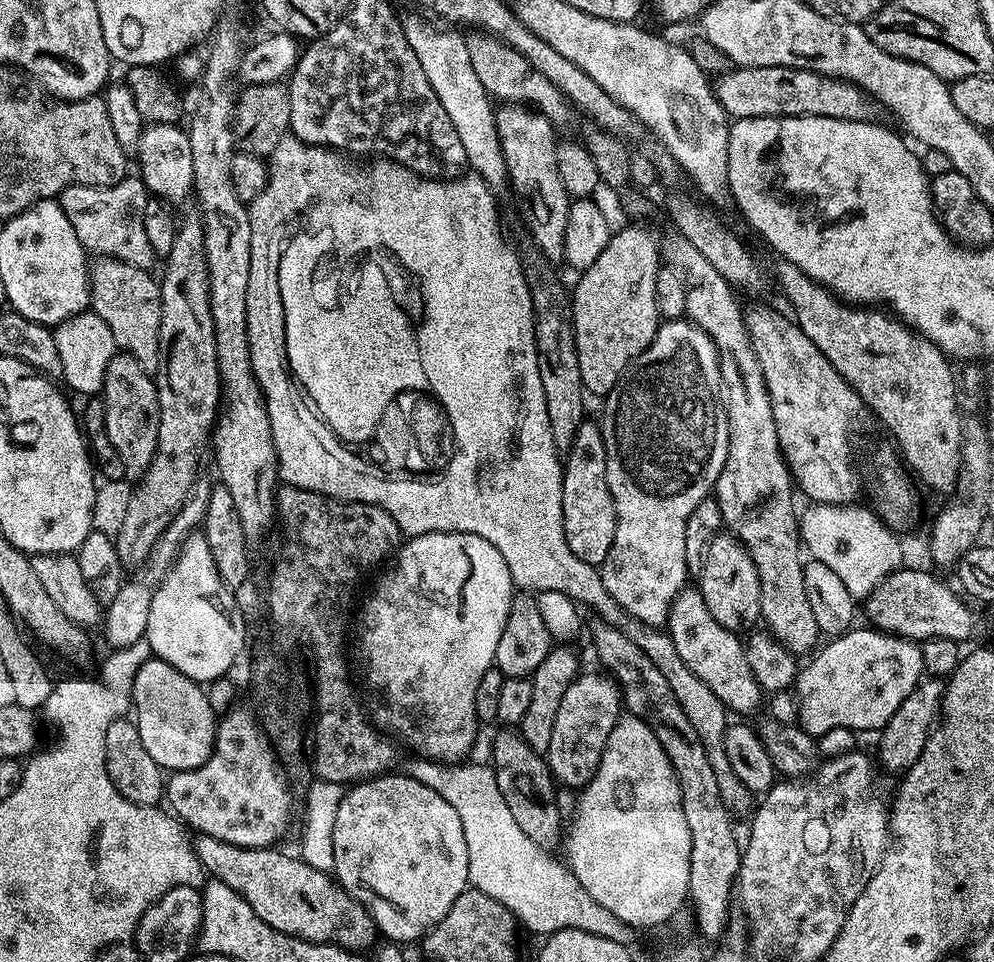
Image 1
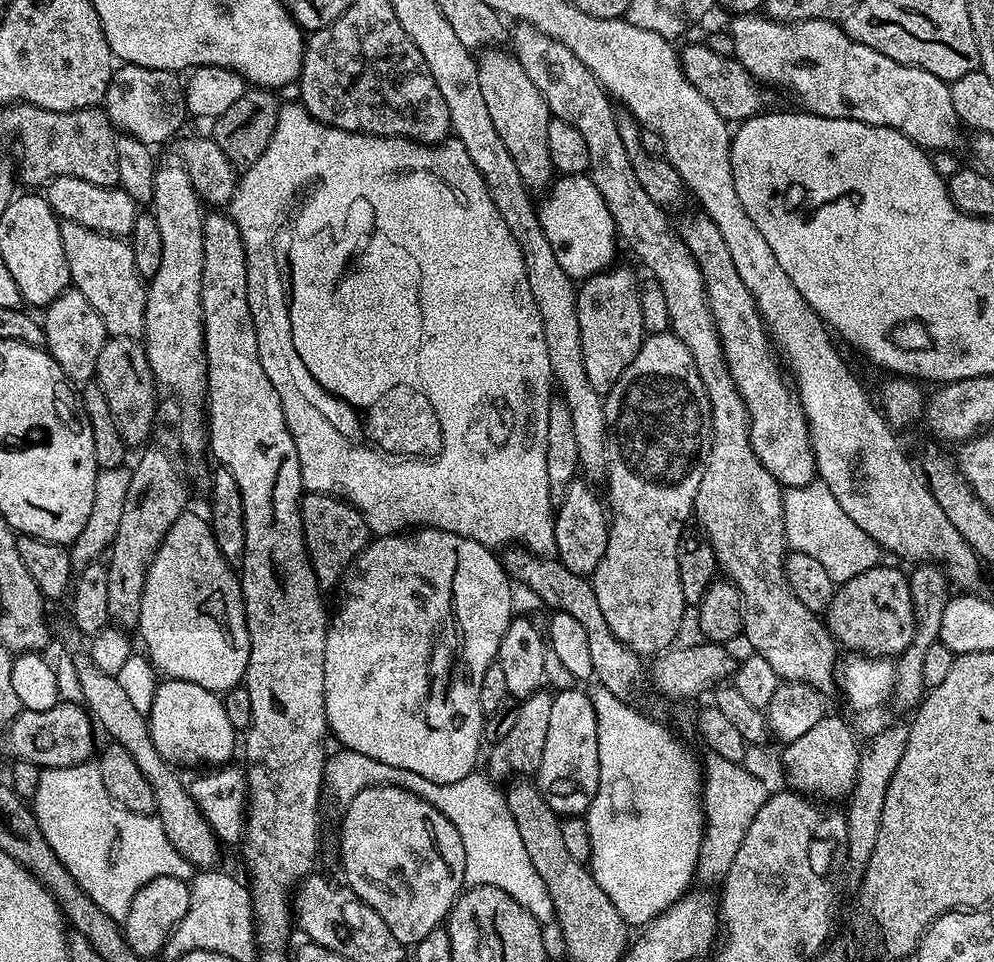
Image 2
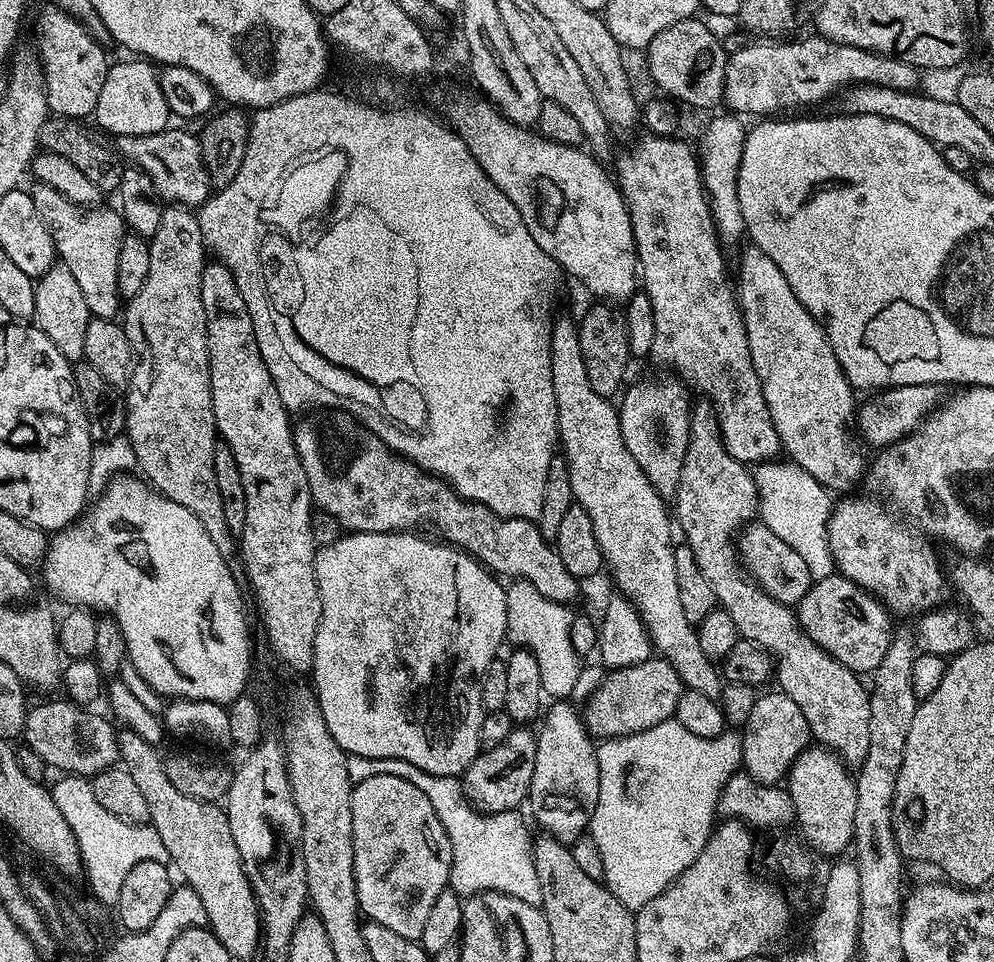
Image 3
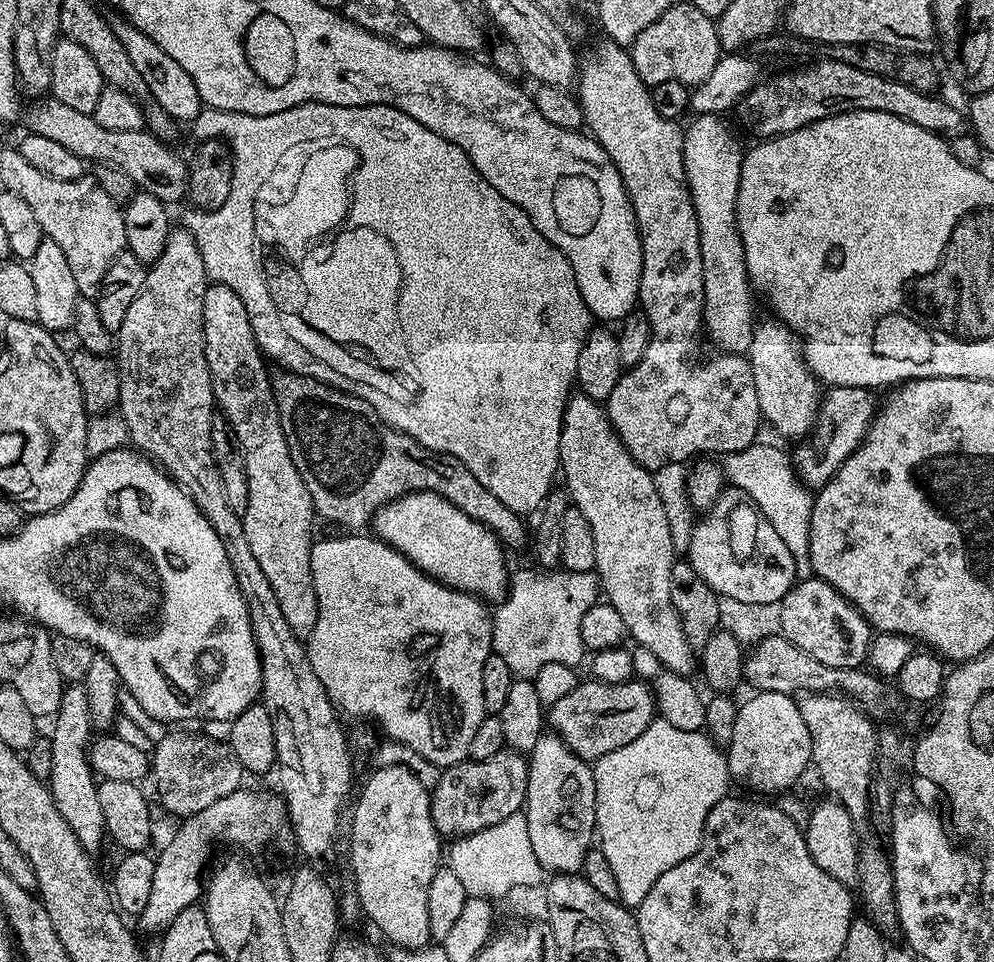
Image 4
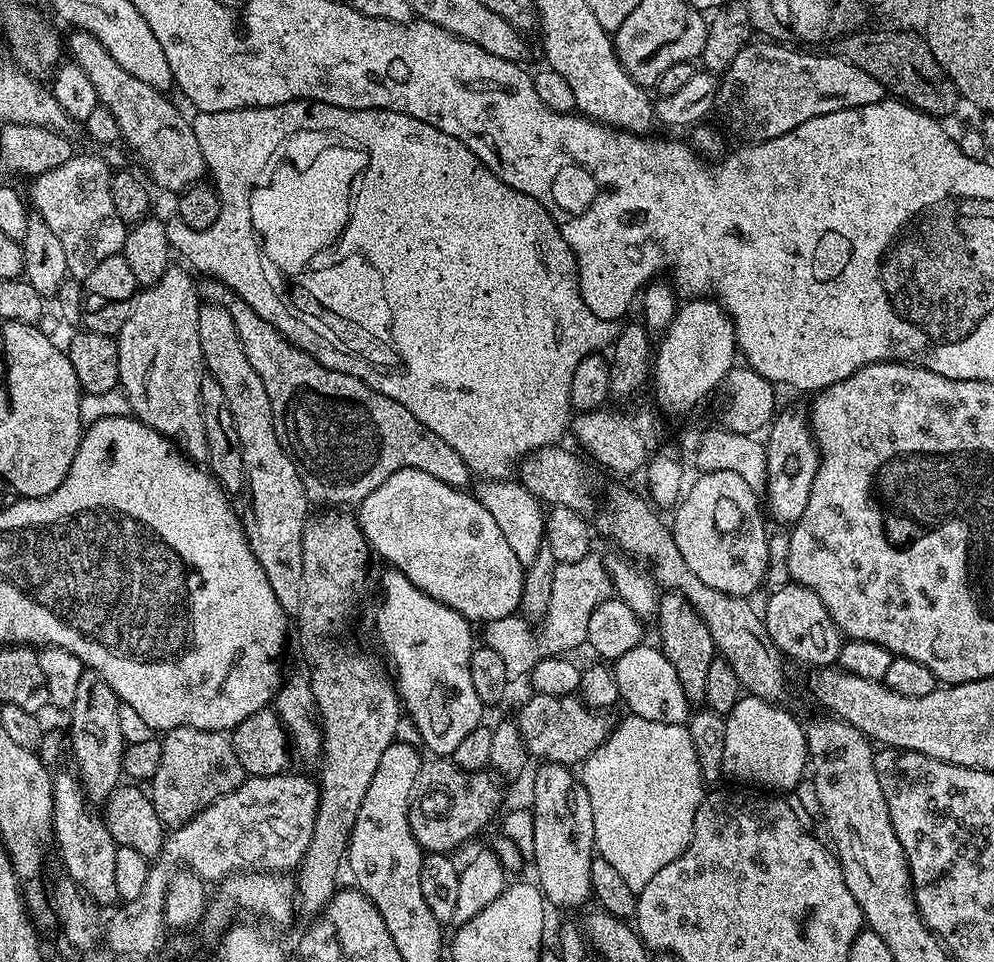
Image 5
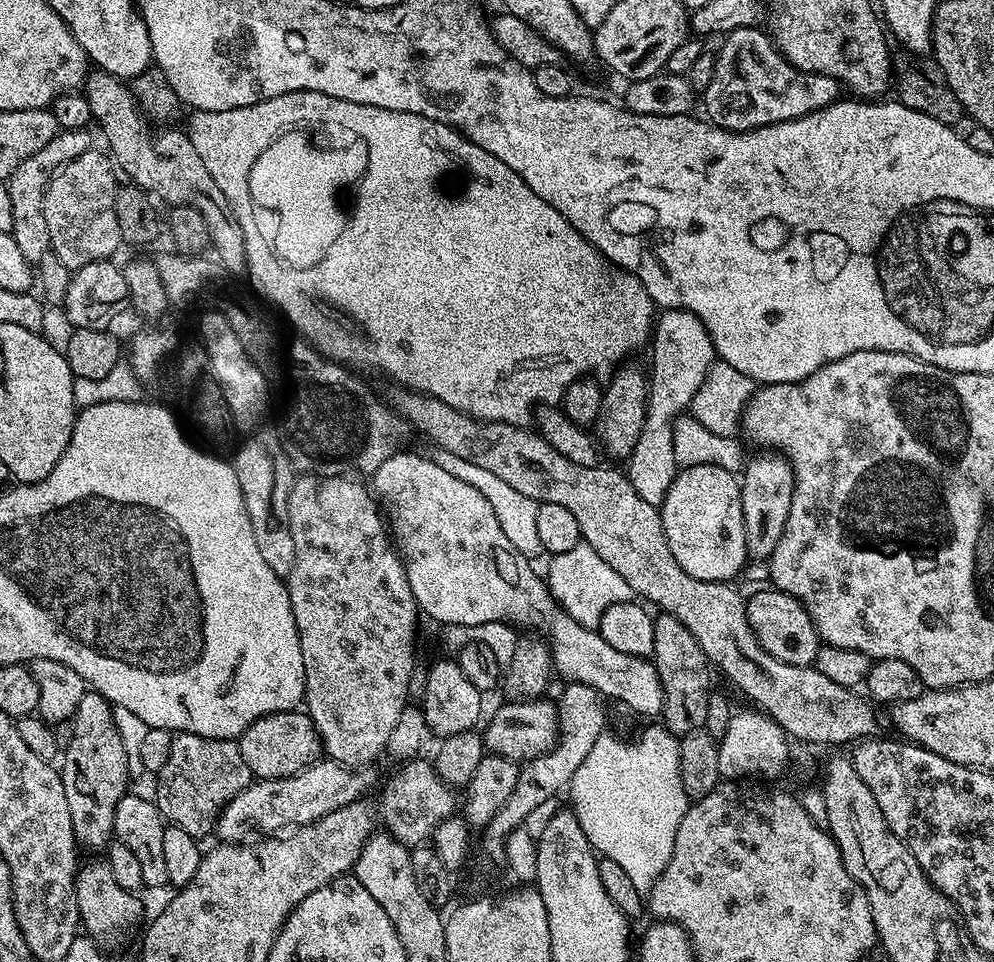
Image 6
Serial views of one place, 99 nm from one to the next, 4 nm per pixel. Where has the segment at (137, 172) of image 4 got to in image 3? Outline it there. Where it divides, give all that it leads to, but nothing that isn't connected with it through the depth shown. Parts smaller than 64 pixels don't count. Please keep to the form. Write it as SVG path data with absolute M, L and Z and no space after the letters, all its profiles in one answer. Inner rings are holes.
M169 126L158 134L115 137L114 147L131 167L141 168L150 177L156 196L161 201L168 200L164 202L169 205L196 210L213 195L214 189L200 156L200 142L193 133L191 136L180 128Z

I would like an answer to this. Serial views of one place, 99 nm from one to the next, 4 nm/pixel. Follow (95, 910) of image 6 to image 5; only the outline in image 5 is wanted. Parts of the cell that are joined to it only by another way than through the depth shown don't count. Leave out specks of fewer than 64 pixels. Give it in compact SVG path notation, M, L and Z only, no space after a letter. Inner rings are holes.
M57 771L52 777L54 814L52 834L55 847L60 847L60 860L64 863L67 879L73 880L98 906L115 905L118 897L114 886L114 854L118 847L110 834L103 815L94 810L75 771Z

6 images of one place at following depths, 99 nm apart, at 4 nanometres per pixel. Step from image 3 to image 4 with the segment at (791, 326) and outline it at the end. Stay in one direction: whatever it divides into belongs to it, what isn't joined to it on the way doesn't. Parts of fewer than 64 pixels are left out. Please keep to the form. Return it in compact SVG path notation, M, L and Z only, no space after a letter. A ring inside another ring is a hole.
M768 318L764 325L757 323L753 330L753 340L750 349L750 363L754 374L754 390L758 390L760 399L760 414L780 432L799 432L804 438L812 431L812 425L816 423L816 414L820 410L822 388L815 376L812 375L808 364L804 361L801 341L795 332L791 332L786 325Z

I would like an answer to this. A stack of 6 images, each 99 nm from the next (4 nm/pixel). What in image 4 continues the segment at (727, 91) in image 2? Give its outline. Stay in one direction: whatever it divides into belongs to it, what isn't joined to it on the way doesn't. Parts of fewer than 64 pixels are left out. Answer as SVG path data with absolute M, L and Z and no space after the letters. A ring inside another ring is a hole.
M678 2L654 22L650 22L634 38L634 42L630 45L630 55L634 62L634 70L638 70L638 78L642 78L644 84L653 86L670 79L678 79L686 85L699 86L708 77L710 70L714 70L714 66L720 61L722 55L720 39L716 33L716 20L702 14L702 10L698 10L690 2Z

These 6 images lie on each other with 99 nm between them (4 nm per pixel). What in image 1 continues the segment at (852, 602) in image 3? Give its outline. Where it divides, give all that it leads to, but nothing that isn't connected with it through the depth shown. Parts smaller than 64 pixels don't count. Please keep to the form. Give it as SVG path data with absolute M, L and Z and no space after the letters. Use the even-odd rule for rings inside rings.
M903 566L890 573L863 601L862 612L868 615L867 623L873 629L915 642L923 642L931 636L957 642L970 639L976 632L975 610L955 587L952 589L932 575L931 571L910 570Z

